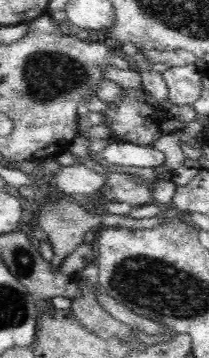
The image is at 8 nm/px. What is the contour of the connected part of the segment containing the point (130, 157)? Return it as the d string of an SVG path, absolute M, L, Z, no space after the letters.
M110 141L101 152L101 158L110 164L153 168L164 165L165 155L158 149L122 141Z

